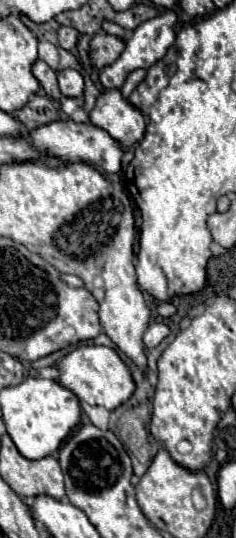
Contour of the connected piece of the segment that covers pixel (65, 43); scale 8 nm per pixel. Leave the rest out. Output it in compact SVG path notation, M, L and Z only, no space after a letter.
M59 28L59 46L65 50L73 50L77 44L79 32L73 28Z

